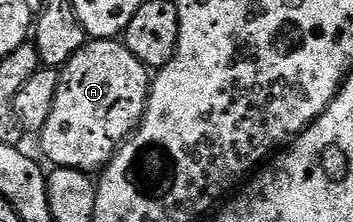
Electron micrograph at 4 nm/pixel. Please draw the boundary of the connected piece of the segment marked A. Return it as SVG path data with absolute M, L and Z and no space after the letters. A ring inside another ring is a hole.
M88 39L87 43L81 46L81 50L77 50L77 54L73 54L73 58L69 58L69 62L63 65L59 73L57 98L53 98L53 111L49 113L49 122L45 122L43 131L37 136L40 146L43 147L42 159L55 168L76 168L86 174L93 173L94 168L106 168L119 145L143 121L148 91L149 70L128 50L126 43L118 39Z

